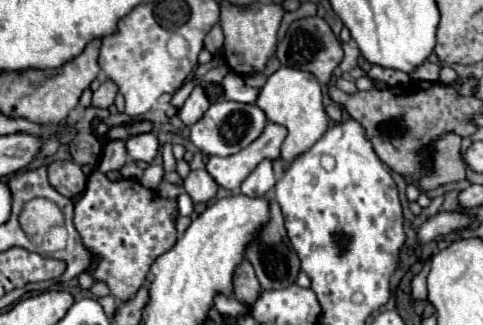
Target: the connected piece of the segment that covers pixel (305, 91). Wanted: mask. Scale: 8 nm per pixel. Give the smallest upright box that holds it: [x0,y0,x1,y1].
[255,67,327,161]

